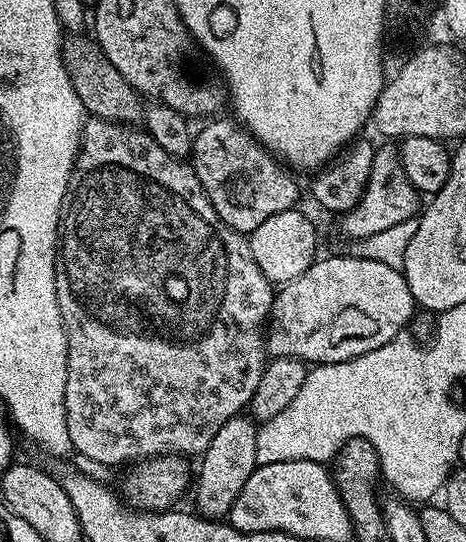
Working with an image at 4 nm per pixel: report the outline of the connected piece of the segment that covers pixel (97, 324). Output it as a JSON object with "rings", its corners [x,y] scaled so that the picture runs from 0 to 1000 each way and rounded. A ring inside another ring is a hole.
{"rings":[[[195,216],[180,225],[170,275],[174,284],[161,293],[161,308],[144,336],[118,487],[118,565],[131,577],[144,616],[139,755],[148,814],[163,834],[170,830],[182,845],[223,854],[230,862],[335,847],[341,839],[433,841],[448,814],[466,806],[466,792],[474,792],[474,784],[483,784],[483,777],[502,766],[515,764],[556,716],[567,675],[577,662],[569,646],[569,605],[582,579],[586,524],[545,482],[532,435],[524,428],[502,426],[483,415],[483,408],[474,408],[474,400],[466,400],[408,299],[373,293],[354,282],[354,275],[345,275],[345,268],[337,268],[337,260],[328,260],[313,240]]]}

